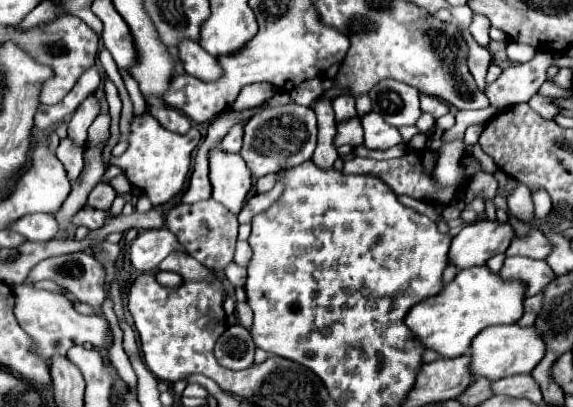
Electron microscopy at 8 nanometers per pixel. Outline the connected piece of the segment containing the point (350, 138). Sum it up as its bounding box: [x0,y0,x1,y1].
[335,117,364,147]

